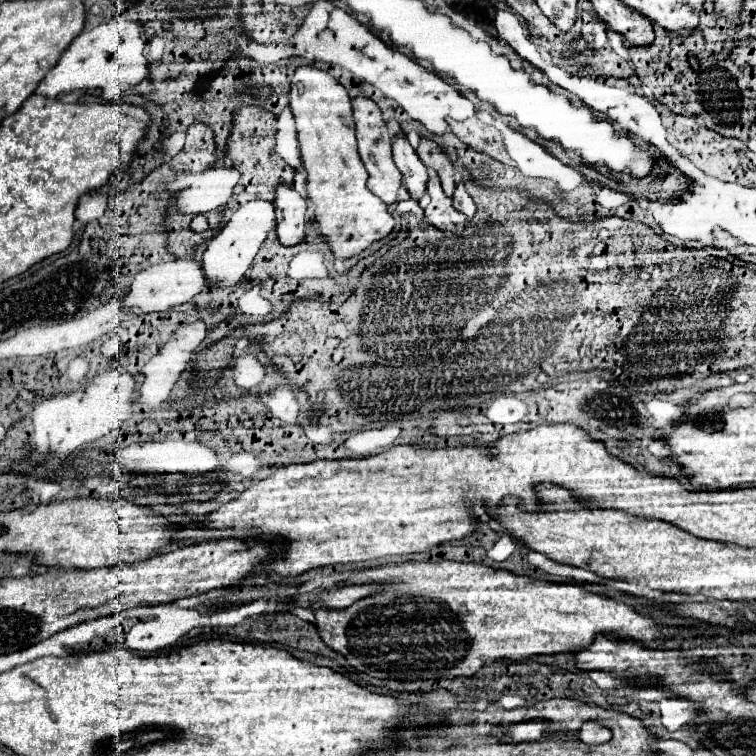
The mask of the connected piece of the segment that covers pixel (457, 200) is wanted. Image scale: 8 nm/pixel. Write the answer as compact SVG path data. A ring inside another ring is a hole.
M460 182L460 184L456 186L452 200L454 200L454 208L456 208L456 210L460 210L462 214L466 214L468 218L472 218L472 216L476 214L476 206L474 206L474 202L472 202L470 194L466 192L464 182Z

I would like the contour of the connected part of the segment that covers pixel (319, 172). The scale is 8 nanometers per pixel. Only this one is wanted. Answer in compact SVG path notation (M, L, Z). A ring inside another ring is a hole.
M298 66L290 84L290 106L298 130L302 164L308 172L308 200L314 204L320 232L328 238L336 258L362 254L364 248L394 228L394 218L388 206L366 186L368 172L356 152L350 96L328 72L314 66Z

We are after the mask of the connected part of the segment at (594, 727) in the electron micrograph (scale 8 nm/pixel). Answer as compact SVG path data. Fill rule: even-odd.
M584 722L582 730L578 730L578 740L586 744L602 744L610 740L610 730L598 722Z

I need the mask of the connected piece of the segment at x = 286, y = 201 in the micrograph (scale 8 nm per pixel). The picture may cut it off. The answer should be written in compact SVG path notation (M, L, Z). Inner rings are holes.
M278 184L276 190L276 234L284 246L292 246L302 242L306 236L304 224L306 224L306 200L290 186L290 184Z

